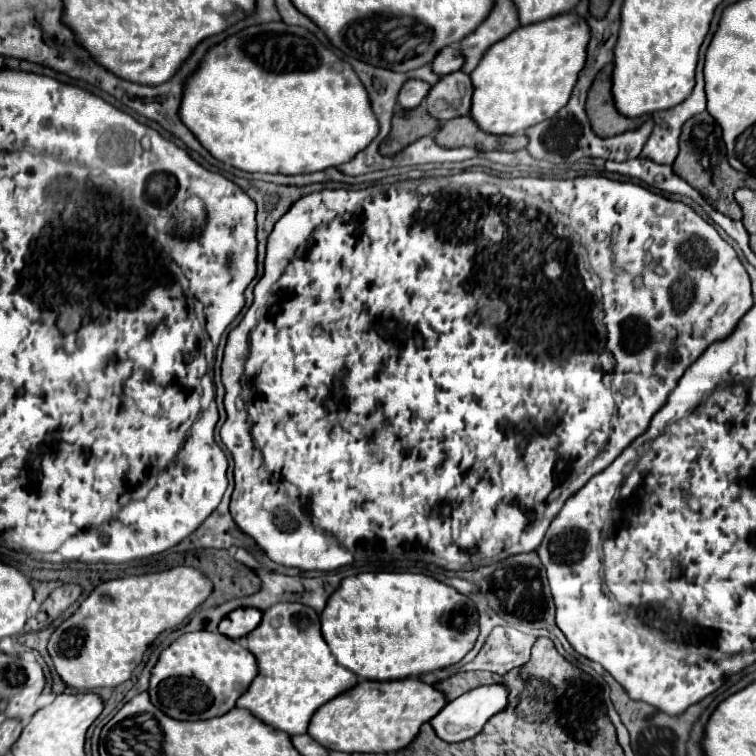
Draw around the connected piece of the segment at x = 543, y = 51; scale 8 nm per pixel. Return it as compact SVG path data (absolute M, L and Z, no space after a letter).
M574 11L556 15L540 23L518 27L508 37L492 45L482 57L480 65L470 73L472 83L476 85L474 95L472 95L470 117L478 121L480 129L484 129L486 133L494 133L494 135L524 133L528 127L554 117L568 103L572 89L578 81L578 75L584 69L588 41L590 41L590 27L586 19L576 15Z

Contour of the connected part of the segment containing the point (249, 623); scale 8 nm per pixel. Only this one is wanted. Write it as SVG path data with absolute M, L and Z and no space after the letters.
M236 609L230 615L226 615L218 627L220 633L232 637L232 639L240 639L246 637L252 629L256 629L262 621L262 613L256 609Z

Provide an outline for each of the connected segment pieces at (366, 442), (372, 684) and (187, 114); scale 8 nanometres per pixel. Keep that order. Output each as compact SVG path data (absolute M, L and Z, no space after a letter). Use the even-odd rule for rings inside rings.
M427 163L395 168L402 168L401 181L390 184L374 184L374 187L361 189L323 189L324 191L321 190L318 193L310 193L310 195L304 195L302 199L298 199L288 209L288 213L284 213L276 221L272 233L268 235L264 275L258 281L258 285L254 287L254 305L250 307L250 313L246 315L246 319L250 319L254 315L256 325L248 333L248 339L246 339L248 355L246 355L244 367L242 367L242 371L226 371L226 373L222 371L224 383L238 383L236 389L226 389L224 407L226 407L228 417L220 429L222 441L234 457L234 483L236 483L236 487L234 487L232 501L230 501L230 513L234 517L236 525L240 525L240 529L244 533L254 537L254 541L262 547L262 551L272 561L286 565L286 567L298 567L302 571L334 571L346 563L352 563L354 559L360 559L362 555L368 555L368 557L382 557L382 559L426 561L426 563L434 563L446 571L462 571L462 569L476 569L480 565L492 565L492 563L498 563L510 555L534 551L544 538L552 519L559 513L570 495L576 493L580 487L584 487L596 473L604 471L622 453L624 447L628 447L638 435L642 435L648 429L652 415L666 403L670 391L676 387L676 383L684 375L684 371L706 351L706 347L710 343L730 335L734 331L736 323L740 321L740 317L754 305L748 273L746 273L744 265L738 261L736 251L718 235L718 231L688 205L684 205L680 201L670 201L670 199L656 195L640 185L597 177L604 175L567 179L567 163L560 163L556 168L560 178L519 177L519 175L518 177L506 178L486 173L478 168L454 171L449 168L449 163ZM560 217L567 218L568 221L564 223ZM650 237L654 241L646 249L644 243ZM608 351L614 357L614 369L606 361ZM608 421L612 423L612 433L610 433Z
M402 679L402 681L360 681L354 689L344 691L342 695L334 697L330 703L318 709L314 713L308 733L316 737L326 749L330 751L346 751L346 753L394 753L412 743L412 739L420 733L420 727L428 723L432 717L436 717L442 707L446 705L446 697L442 691L434 689L432 685L420 681L420 679Z
M282 21L246 27L212 47L188 81L180 117L216 159L252 173L298 175L338 167L366 149L380 131L368 91L350 63L342 61L308 29Z

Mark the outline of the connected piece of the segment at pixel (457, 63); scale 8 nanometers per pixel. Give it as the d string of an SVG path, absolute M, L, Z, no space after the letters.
M444 47L438 55L436 55L436 61L432 63L432 69L434 69L434 73L436 75L450 75L450 73L456 73L456 71L460 71L462 69L462 65L464 65L464 55L462 55L462 51L460 51L460 47L456 49L456 47Z

